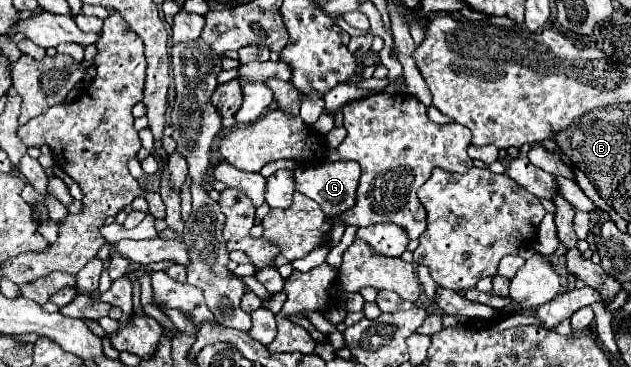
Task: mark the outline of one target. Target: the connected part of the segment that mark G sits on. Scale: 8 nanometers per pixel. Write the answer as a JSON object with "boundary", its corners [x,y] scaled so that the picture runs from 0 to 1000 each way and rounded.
{"boundary":[[[559,436],[515,441],[512,452],[493,452],[493,458],[471,458],[468,463],[468,518],[474,518],[477,529],[490,534],[493,545],[499,545],[509,561],[509,572],[525,599],[531,599],[528,605],[528,627],[525,627],[525,670],[537,665],[537,654],[544,643],[544,627],[547,627],[547,616],[534,599],[537,583],[550,578],[566,550],[563,518],[566,518],[566,501],[569,501],[569,480],[572,480],[572,452],[566,441],[559,441]]]}

